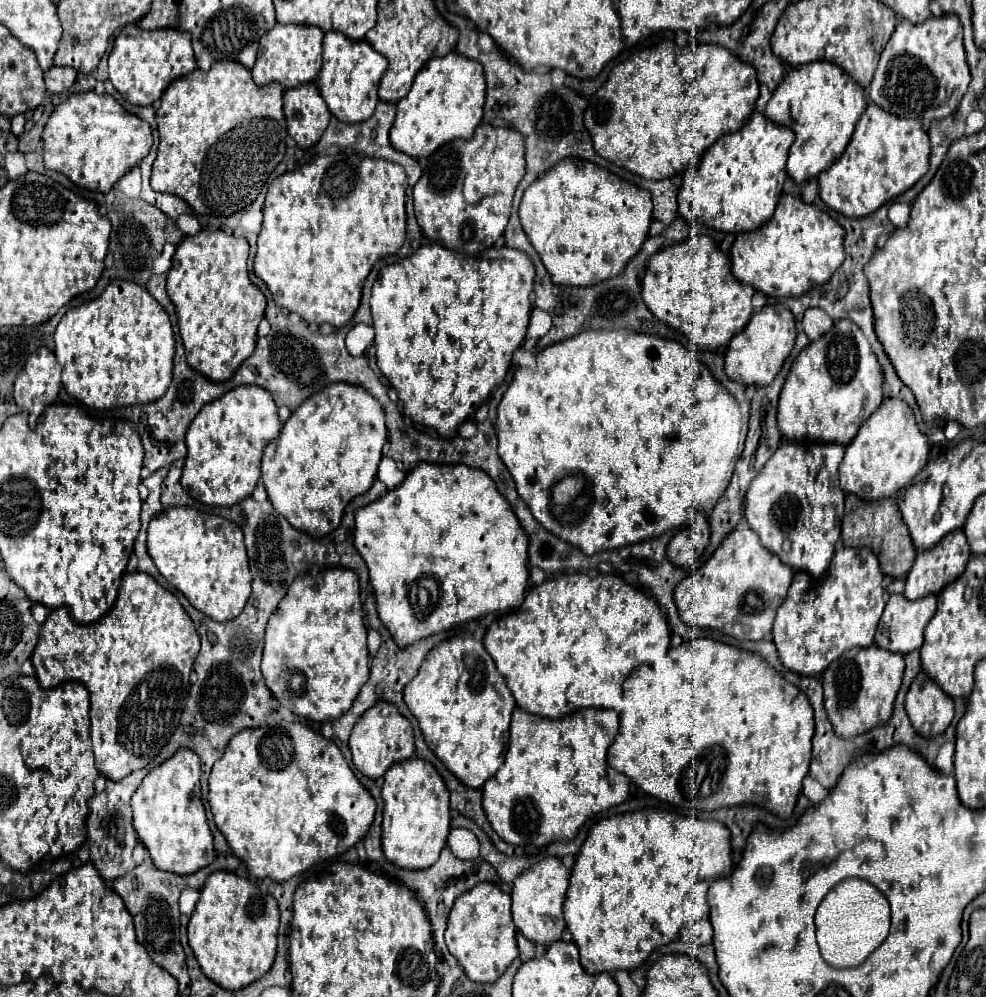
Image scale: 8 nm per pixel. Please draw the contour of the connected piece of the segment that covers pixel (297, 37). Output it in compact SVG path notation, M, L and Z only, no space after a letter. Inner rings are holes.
M276 23L274 29L270 29L260 39L256 65L252 69L254 83L262 87L276 81L284 89L290 89L290 87L298 87L300 83L314 81L322 67L322 39L324 39L324 33L318 27Z

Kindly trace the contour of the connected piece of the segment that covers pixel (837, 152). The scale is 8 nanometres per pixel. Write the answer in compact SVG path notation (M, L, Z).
M814 61L790 69L764 109L768 119L772 119L772 113L782 113L778 123L788 125L796 135L796 141L790 147L788 175L796 183L804 183L836 163L842 157L854 133L856 119L860 119L864 109L864 89L858 87L854 79L850 79L850 75L846 75L838 65L830 61Z

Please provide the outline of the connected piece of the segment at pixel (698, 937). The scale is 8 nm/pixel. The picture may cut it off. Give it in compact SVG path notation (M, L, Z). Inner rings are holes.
M696 883L692 891L684 899L684 929L682 929L682 939L692 945L708 945L712 943L712 925L710 925L710 911L708 911L708 901L706 901L706 891L708 883Z

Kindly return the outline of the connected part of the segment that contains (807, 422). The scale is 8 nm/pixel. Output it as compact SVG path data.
M838 321L796 357L778 403L778 429L788 441L848 445L864 419L882 403L882 371L864 333L852 321Z

